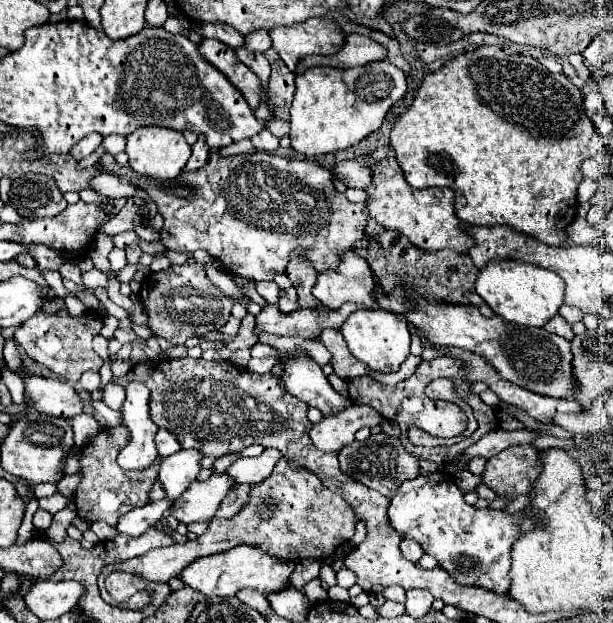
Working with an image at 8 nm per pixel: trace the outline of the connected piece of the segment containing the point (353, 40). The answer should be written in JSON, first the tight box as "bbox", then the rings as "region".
{"bbox":[296,33,386,75],"region":[[[350,33],[346,35],[346,41],[342,45],[342,49],[334,55],[308,55],[304,59],[300,59],[298,67],[296,67],[296,75],[304,73],[308,67],[316,67],[316,65],[330,65],[330,67],[356,67],[356,65],[366,65],[370,61],[380,61],[386,57],[386,49],[376,43],[370,37],[358,35],[358,33]]]}

